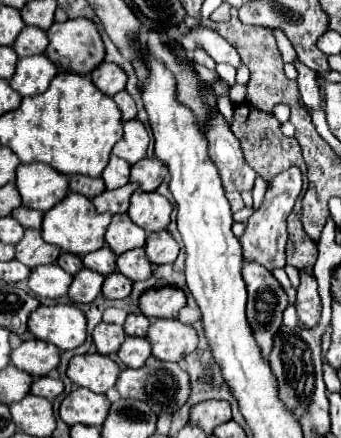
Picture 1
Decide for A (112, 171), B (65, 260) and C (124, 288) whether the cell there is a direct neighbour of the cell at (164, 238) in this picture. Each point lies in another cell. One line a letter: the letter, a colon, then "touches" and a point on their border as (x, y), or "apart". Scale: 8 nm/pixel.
A: apart
B: apart
C: apart

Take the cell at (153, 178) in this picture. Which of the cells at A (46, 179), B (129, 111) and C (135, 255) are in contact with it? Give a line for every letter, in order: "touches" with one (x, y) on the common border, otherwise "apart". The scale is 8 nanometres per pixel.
A: apart
B: apart
C: apart

